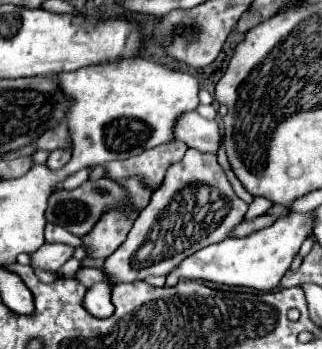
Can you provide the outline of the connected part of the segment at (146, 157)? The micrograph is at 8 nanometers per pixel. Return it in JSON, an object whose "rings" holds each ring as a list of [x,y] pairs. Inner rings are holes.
{"rings":[[[170,140],[170,144],[162,144],[152,150],[142,152],[138,156],[132,156],[128,160],[108,164],[106,176],[112,180],[128,178],[128,176],[142,176],[150,188],[156,188],[164,180],[168,166],[178,162],[186,150],[188,150],[188,146],[184,142]]]}

